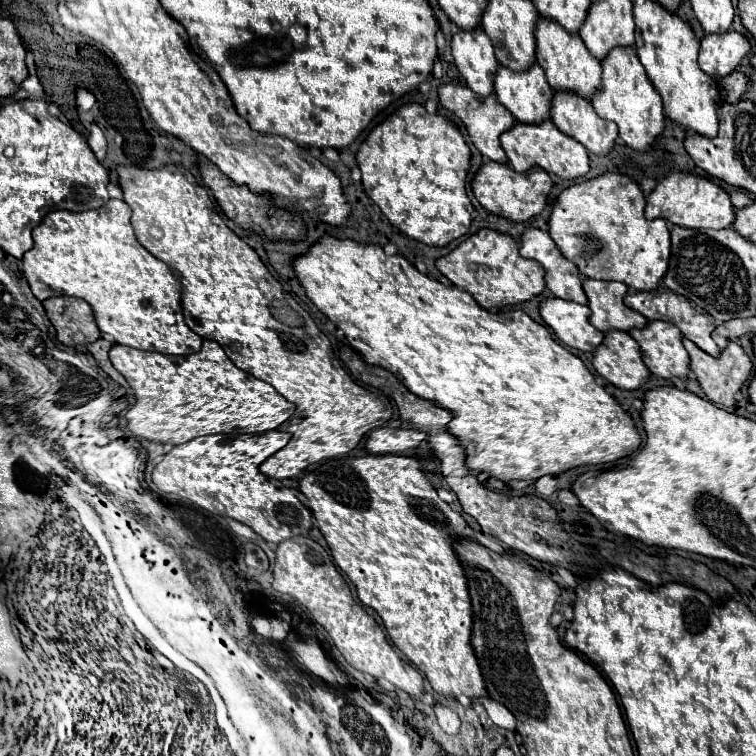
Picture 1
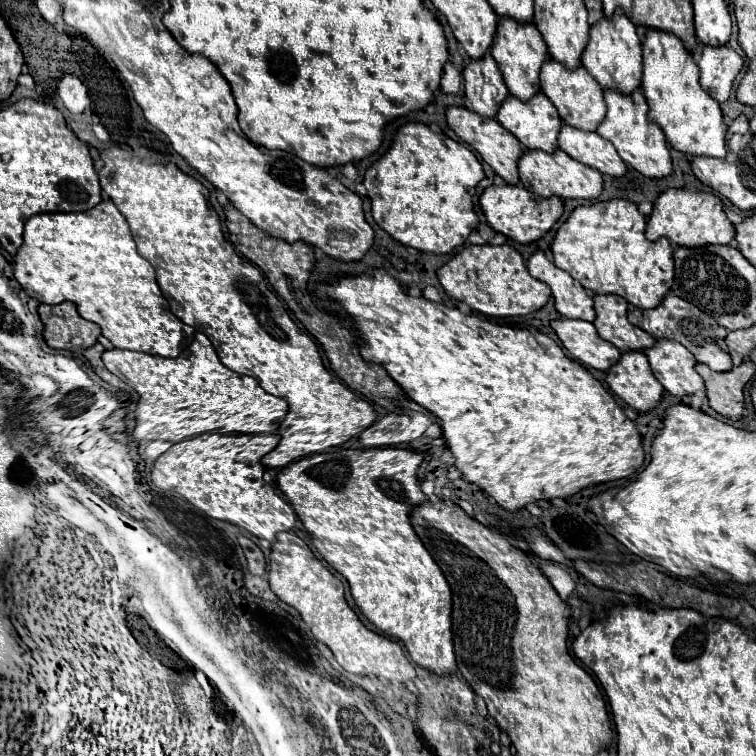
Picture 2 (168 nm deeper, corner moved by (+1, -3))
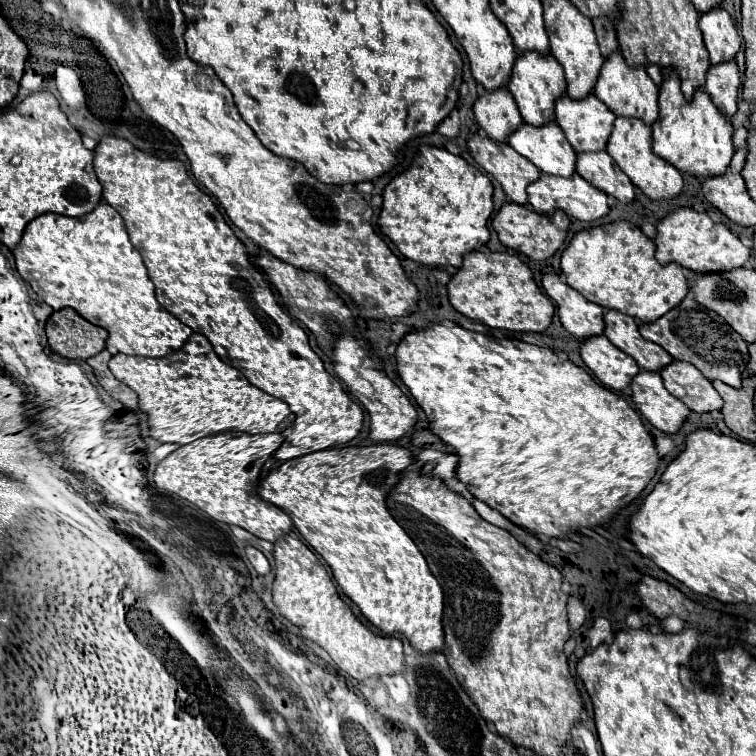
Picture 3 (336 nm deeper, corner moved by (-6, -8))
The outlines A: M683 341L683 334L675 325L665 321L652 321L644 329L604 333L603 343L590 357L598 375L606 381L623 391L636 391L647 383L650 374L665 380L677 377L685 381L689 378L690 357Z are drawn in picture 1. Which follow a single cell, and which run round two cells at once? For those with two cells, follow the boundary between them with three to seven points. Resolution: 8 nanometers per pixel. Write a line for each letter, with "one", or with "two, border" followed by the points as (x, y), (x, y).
A: two, border (630, 332), (630, 336), (640, 349), (640, 357), (650, 373)

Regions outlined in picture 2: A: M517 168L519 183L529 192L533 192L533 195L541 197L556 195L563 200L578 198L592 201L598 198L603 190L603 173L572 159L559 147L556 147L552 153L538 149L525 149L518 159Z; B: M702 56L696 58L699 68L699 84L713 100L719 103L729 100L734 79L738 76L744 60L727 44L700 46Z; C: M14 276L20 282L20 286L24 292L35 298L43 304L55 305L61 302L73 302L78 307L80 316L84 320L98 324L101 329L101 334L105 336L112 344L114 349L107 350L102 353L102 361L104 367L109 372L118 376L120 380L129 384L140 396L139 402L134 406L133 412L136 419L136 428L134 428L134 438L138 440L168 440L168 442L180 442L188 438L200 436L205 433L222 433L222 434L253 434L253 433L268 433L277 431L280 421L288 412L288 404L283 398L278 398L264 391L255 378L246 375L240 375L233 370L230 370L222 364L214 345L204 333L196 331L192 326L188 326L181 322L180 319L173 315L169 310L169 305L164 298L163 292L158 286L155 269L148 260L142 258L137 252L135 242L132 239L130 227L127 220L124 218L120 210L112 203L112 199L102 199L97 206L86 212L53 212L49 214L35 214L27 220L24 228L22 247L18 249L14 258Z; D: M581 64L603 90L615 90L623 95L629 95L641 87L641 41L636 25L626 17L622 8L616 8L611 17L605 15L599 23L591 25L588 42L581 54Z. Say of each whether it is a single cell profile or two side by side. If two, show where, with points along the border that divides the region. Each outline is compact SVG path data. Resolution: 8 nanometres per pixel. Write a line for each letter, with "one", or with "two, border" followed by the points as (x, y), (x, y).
A: one
B: one
C: two, border (197, 331), (188, 347), (175, 357), (163, 357), (138, 350), (114, 348)
D: one

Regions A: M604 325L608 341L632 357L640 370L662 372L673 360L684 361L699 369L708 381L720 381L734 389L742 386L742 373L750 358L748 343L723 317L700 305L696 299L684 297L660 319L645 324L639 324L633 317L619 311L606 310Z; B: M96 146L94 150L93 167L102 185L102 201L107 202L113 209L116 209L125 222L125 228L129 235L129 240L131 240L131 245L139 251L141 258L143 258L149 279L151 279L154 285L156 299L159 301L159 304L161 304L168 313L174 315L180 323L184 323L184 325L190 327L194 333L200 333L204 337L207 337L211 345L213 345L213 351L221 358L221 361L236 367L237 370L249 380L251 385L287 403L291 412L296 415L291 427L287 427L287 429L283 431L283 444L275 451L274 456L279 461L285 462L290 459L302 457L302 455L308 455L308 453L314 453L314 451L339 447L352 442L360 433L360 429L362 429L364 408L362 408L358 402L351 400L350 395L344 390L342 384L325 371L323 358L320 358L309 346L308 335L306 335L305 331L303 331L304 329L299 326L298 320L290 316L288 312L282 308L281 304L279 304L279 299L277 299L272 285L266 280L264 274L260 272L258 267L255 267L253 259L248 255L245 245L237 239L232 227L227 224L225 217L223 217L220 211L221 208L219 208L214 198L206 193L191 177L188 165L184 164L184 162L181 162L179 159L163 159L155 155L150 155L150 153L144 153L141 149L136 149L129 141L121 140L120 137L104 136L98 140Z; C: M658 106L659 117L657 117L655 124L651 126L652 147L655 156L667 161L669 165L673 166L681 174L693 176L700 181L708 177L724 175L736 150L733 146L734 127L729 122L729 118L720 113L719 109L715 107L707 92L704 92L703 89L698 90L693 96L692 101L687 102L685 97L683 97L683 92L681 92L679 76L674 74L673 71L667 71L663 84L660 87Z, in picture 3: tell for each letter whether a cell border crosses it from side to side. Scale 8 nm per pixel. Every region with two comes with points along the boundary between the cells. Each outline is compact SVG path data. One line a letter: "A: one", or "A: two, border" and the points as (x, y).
A: two, border (639, 324), (637, 328), (640, 334), (660, 345), (674, 359)
B: one
C: one

